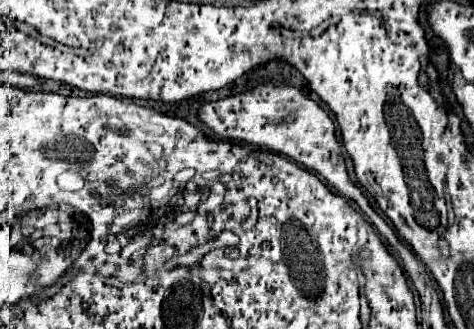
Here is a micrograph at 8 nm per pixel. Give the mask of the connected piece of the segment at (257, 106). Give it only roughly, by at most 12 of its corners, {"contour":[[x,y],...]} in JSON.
{"contour":[[293,86],[205,102],[217,136],[283,154],[353,200],[419,296],[431,274],[349,180],[327,112]]}

